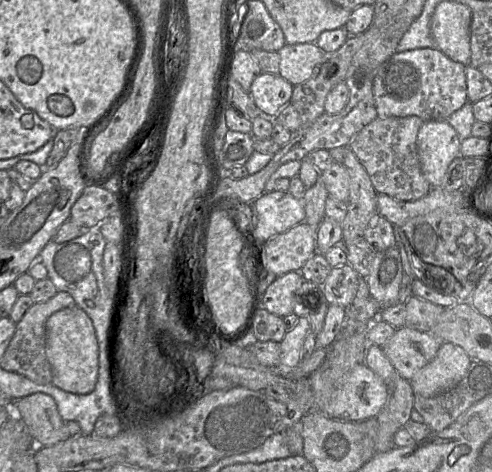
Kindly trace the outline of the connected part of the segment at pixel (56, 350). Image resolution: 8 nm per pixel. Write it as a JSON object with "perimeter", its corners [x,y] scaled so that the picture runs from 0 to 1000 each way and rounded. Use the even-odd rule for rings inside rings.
{"perimeter":[[[159,648],[108,663],[93,682],[93,756],[106,786],[106,814],[148,835],[185,833],[199,805],[201,735],[183,672]]]}

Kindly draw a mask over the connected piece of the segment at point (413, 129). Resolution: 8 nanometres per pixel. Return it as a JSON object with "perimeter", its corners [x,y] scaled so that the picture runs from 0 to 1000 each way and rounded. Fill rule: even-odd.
{"perimeter":[[[841,244],[766,248],[715,292],[707,311],[742,356],[768,411],[785,411],[815,426],[843,426],[874,407],[878,396],[856,360],[848,318],[850,278],[860,258]]]}

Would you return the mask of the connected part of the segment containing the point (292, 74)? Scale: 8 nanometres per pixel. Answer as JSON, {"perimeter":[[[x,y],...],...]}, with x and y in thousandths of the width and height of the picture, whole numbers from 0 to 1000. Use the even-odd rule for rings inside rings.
{"perimeter":[[[642,91],[579,93],[567,108],[567,157],[593,180],[630,167],[659,110]]]}

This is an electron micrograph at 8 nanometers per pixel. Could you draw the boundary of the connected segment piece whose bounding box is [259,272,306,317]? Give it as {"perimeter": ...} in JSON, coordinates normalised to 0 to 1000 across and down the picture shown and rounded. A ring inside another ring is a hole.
{"perimeter":[[[585,576],[565,585],[563,591],[543,608],[533,631],[533,642],[526,633],[530,650],[569,672],[596,663],[600,617],[616,602],[618,595],[622,593],[616,591],[616,585],[608,576]]]}

